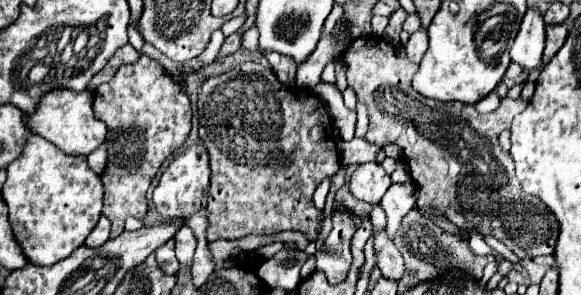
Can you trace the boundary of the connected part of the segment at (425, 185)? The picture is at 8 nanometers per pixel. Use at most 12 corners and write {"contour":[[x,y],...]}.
{"contour":[[379,36],[343,62],[365,138],[397,144],[421,208],[467,216],[521,260],[553,256],[559,222],[523,192],[491,114],[415,92]]}

